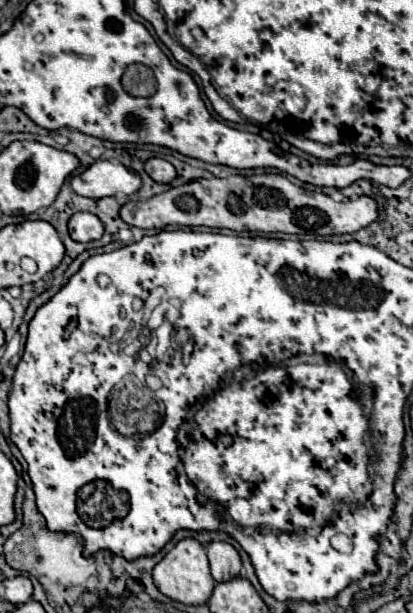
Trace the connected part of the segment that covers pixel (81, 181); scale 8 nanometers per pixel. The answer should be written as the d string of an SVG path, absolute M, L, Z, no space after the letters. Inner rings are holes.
M106 159L94 161L82 175L72 177L72 189L90 199L102 199L110 195L132 195L140 189L140 177L130 173L124 165Z

